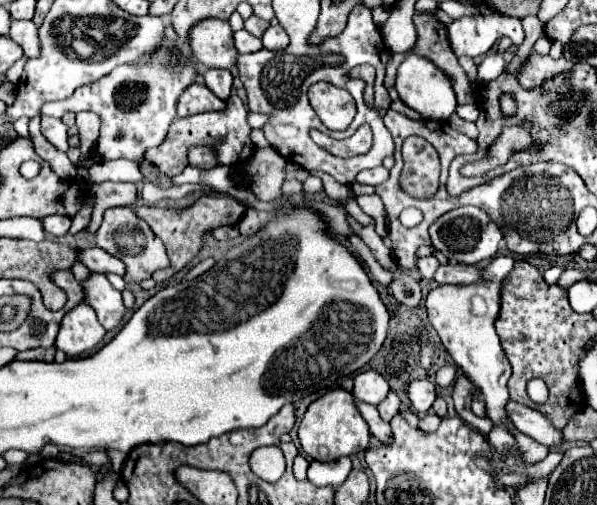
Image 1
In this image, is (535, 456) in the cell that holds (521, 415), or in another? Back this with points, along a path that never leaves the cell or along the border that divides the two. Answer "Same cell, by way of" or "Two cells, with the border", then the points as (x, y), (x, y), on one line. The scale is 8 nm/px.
Two cells, with the border (511, 423), (521, 433), (527, 434), (540, 442), (540, 444), (549, 447)

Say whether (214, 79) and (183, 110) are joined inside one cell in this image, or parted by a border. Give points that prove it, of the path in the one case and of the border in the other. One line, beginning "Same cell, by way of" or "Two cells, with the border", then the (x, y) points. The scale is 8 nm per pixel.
Two cells, with the border (200, 80), (216, 96), (218, 96), (218, 98), (221, 98), (222, 100), (226, 101)

